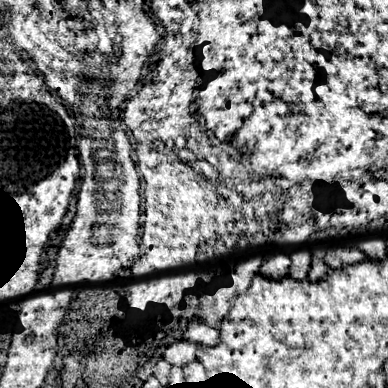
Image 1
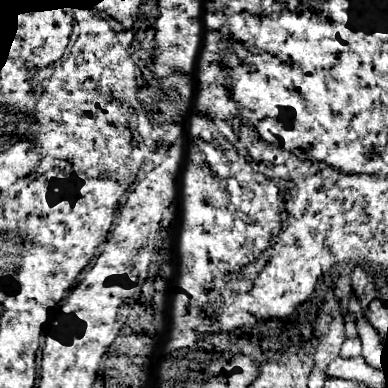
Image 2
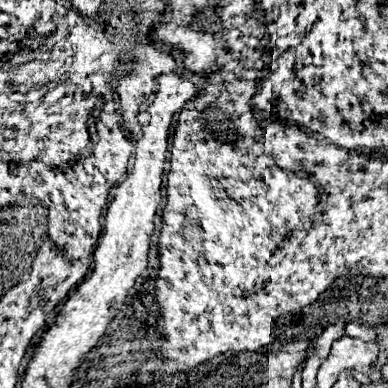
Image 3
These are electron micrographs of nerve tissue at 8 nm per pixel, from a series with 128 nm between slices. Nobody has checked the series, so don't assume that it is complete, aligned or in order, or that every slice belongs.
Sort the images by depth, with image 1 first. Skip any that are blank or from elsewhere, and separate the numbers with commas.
1, 2, 3

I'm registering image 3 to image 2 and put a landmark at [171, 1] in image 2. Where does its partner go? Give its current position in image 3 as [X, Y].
[161, 14]

